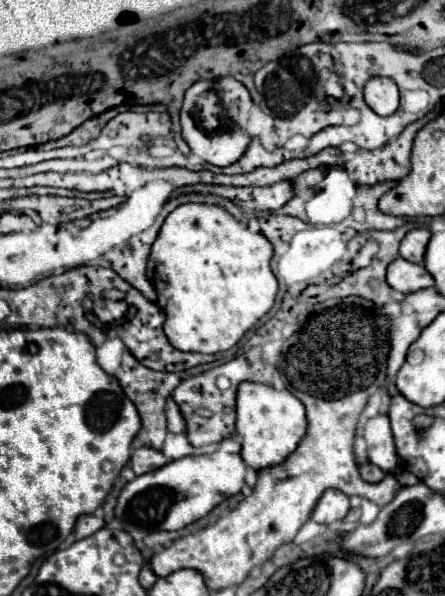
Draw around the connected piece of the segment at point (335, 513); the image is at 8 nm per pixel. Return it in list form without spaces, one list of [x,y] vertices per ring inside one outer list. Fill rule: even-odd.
[[[327,489],[317,507],[311,513],[311,519],[317,523],[333,523],[337,519],[345,519],[345,515],[349,513],[349,497],[337,489]]]

